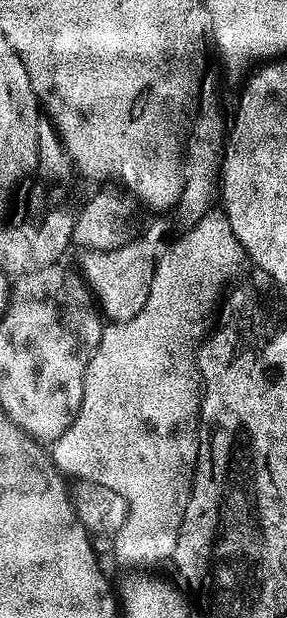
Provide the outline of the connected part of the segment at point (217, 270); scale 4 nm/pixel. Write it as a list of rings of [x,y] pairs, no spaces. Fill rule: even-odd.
[[[222,213],[203,215],[184,231],[187,232],[180,239],[173,240],[171,248],[167,252],[164,250],[158,256],[151,283],[148,285],[148,297],[146,297],[145,305],[142,305],[141,311],[124,323],[108,322],[104,326],[99,337],[99,343],[96,344],[94,351],[87,356],[87,368],[83,373],[83,392],[79,398],[79,407],[75,410],[75,416],[66,429],[63,430],[61,437],[57,437],[49,447],[51,462],[59,468],[64,476],[72,477],[71,475],[76,475],[74,477],[76,480],[105,485],[109,489],[113,489],[113,493],[117,493],[127,503],[127,522],[123,523],[121,529],[115,532],[113,536],[115,559],[119,563],[124,563],[127,567],[147,567],[150,563],[157,562],[166,551],[167,554],[174,552],[175,542],[179,536],[181,521],[183,520],[183,507],[187,503],[186,494],[189,490],[189,480],[195,465],[195,448],[197,446],[195,422],[199,413],[199,397],[201,394],[200,388],[197,386],[197,352],[199,344],[205,335],[203,322],[207,318],[209,318],[208,320],[212,318],[213,312],[220,302],[221,292],[228,286],[227,278],[234,273],[235,266],[241,261],[244,262],[245,259],[243,246],[239,244],[237,237],[233,237],[233,229],[229,229],[227,216]]]

